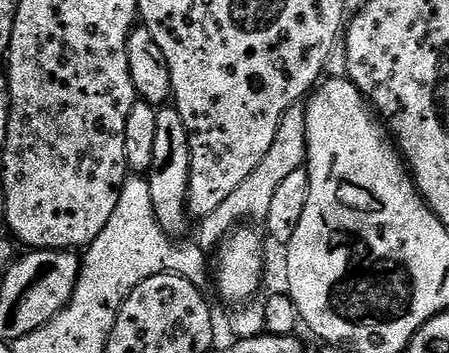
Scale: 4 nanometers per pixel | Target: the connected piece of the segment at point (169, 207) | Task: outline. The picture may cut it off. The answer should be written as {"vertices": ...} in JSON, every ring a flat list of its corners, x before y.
{"vertices":[[174,107,157,108,158,128,154,139,154,163,148,168,146,180,150,187,150,199,154,199,154,215,168,236,183,238,188,229,188,184,190,183,190,147,186,123]]}

